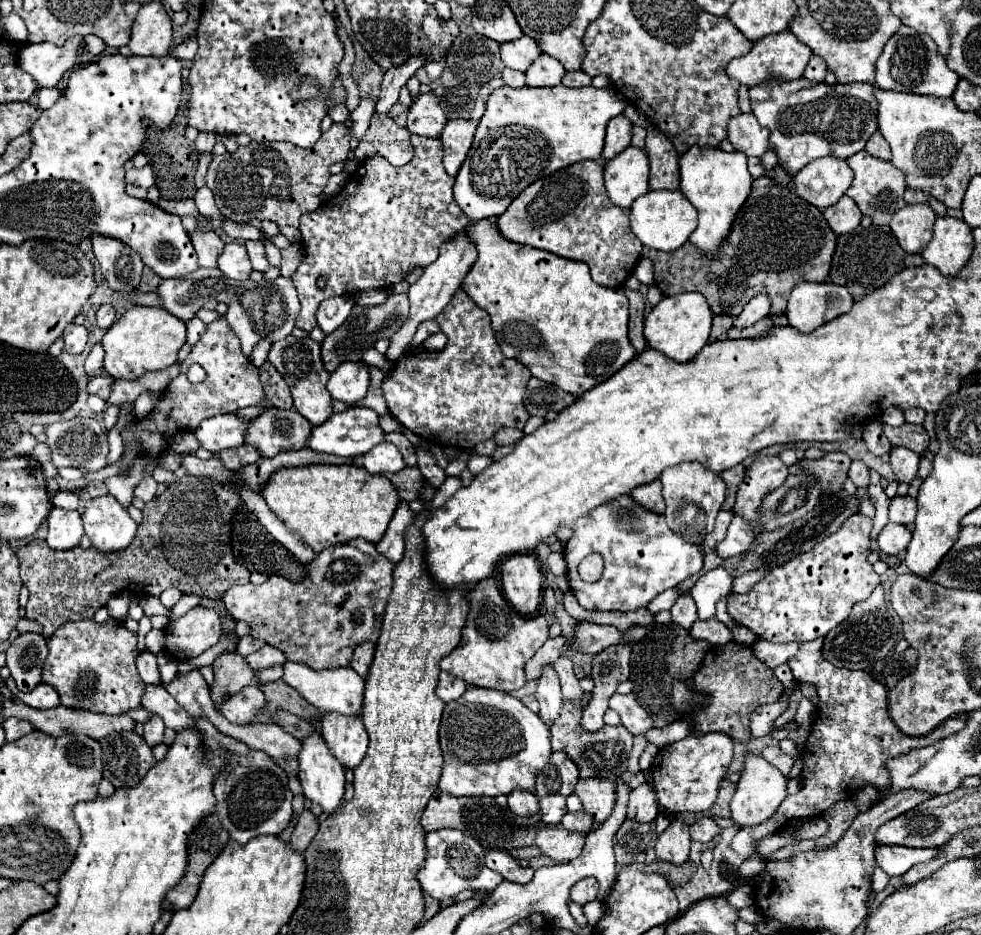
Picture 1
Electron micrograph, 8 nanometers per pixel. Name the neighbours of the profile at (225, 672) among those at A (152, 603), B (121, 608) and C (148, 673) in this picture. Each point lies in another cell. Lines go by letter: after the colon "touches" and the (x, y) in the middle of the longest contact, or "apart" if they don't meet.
A: apart
B: apart
C: apart

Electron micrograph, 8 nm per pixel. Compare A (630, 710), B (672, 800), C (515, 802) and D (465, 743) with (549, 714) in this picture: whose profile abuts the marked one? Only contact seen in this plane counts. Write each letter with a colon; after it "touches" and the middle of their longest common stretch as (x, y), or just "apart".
A: apart
B: apart
C: apart
D: touches (543, 720)

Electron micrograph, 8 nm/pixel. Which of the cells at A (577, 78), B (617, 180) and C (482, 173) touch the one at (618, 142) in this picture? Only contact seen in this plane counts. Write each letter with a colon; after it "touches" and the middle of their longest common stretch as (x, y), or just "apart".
A: apart
B: touches (617, 154)
C: touches (605, 133)

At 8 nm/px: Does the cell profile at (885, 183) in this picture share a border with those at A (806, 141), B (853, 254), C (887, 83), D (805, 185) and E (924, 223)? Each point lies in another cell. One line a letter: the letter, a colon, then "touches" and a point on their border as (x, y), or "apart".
A: touches (854, 153)
B: touches (880, 225)
C: apart
D: touches (853, 175)
E: touches (894, 213)

